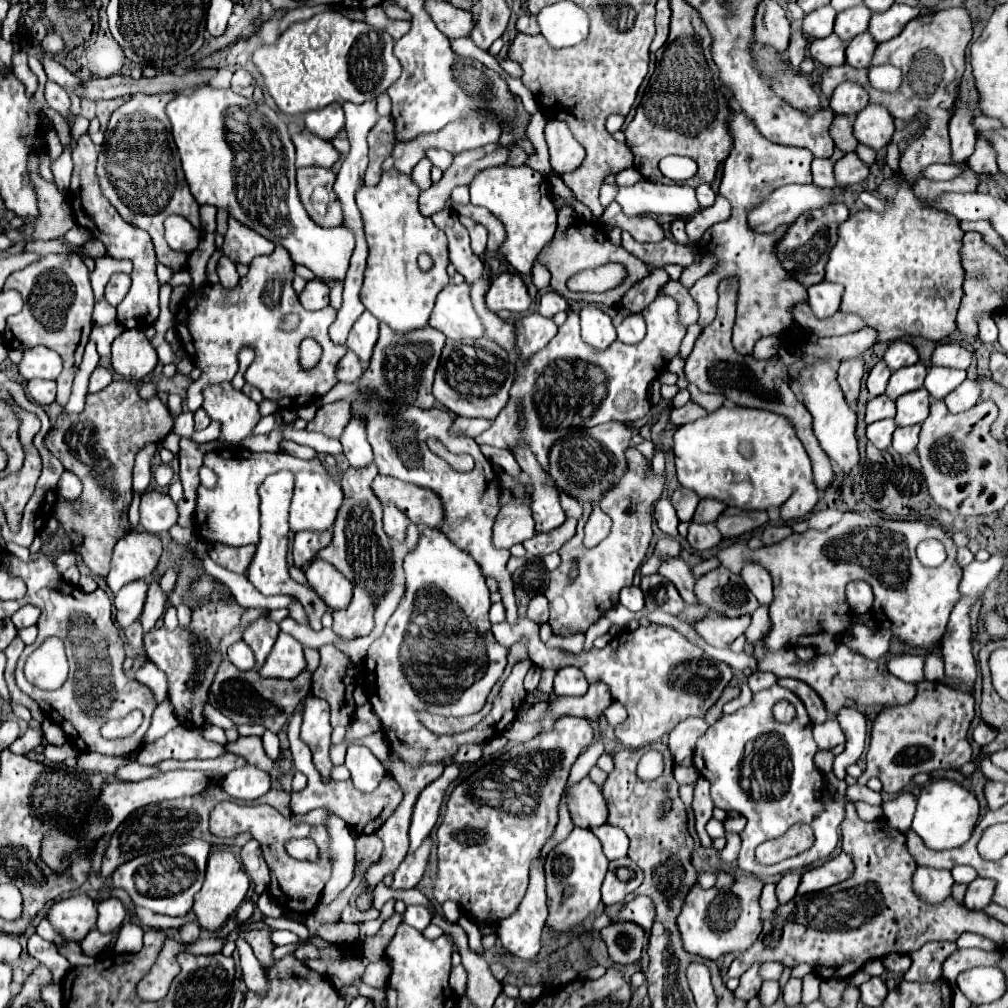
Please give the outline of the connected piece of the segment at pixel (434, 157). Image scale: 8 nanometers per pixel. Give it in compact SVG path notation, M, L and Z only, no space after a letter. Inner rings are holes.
M428 148L426 150L426 158L430 158L430 162L438 168L448 168L448 164L452 162L452 154L446 152L446 150L434 150L434 148Z

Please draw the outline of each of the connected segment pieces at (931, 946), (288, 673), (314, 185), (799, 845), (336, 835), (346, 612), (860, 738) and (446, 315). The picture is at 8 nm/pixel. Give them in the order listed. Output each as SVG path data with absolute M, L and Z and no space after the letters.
M926 942L920 950L912 952L912 966L904 974L904 980L936 982L942 978L944 960L956 950L956 942Z
M280 632L278 640L276 640L268 660L266 660L266 664L260 670L260 674L266 676L266 678L292 680L304 668L306 668L306 660L304 660L302 644L298 640L294 640L290 634Z
M298 168L298 196L308 216L322 228L334 228L342 224L342 208L338 196L332 190L336 176L326 168Z
M806 824L792 826L784 836L766 840L756 848L756 860L762 864L776 864L796 856L812 846L812 830Z
M328 816L324 826L330 832L330 852L332 852L332 876L324 888L322 902L330 904L350 882L354 870L354 840L350 838L350 828L342 818Z
M354 588L354 598L348 608L334 612L334 626L338 638L354 640L360 636L368 636L374 628L374 604L366 590Z
M840 708L836 720L846 736L846 750L834 758L834 774L842 780L844 770L854 764L864 752L866 742L866 718L854 708Z
M468 284L444 286L436 298L436 306L428 322L432 328L446 334L446 338L450 340L484 336L482 322L478 314L474 314L474 308L470 302Z

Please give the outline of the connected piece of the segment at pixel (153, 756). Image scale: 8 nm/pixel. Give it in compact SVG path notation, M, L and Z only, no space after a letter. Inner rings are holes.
M176 726L166 736L156 742L145 745L138 753L136 761L147 766L155 766L156 762L166 758L190 760L190 758L218 758L226 754L226 748L202 738L198 728Z

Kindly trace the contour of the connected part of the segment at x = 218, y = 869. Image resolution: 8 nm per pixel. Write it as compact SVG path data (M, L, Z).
M220 848L218 852L212 852L210 858L208 858L204 886L194 896L194 906L192 906L198 924L204 930L210 930L210 932L220 930L226 924L226 920L236 912L236 908L242 904L242 900L244 900L244 896L248 892L248 886L250 886L250 878L242 870L240 858L236 854L232 854L230 848Z

